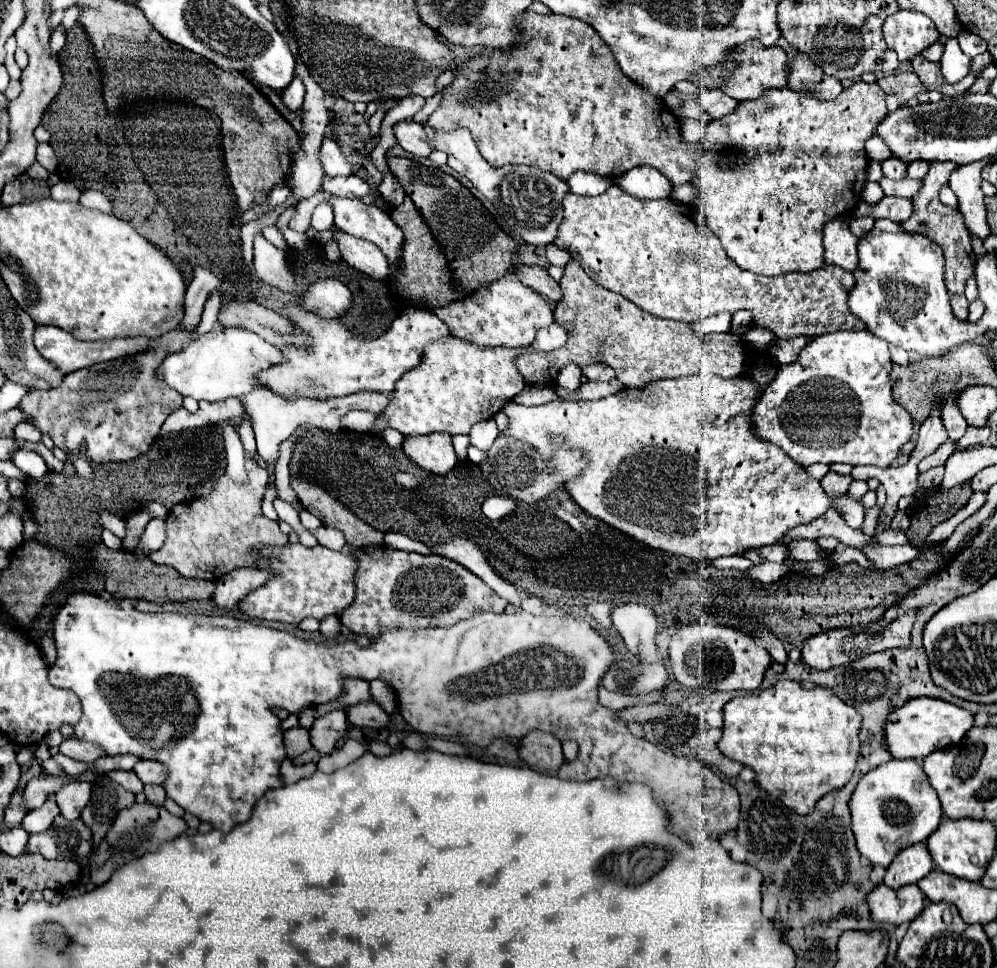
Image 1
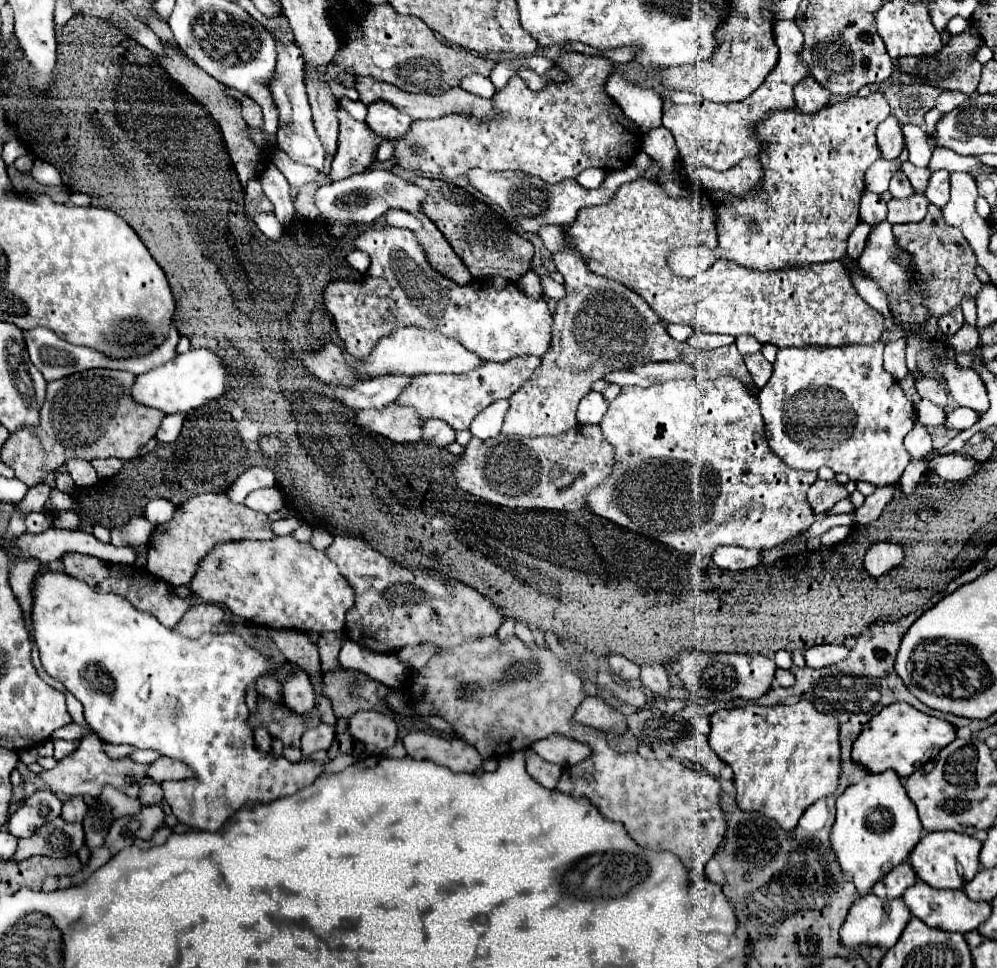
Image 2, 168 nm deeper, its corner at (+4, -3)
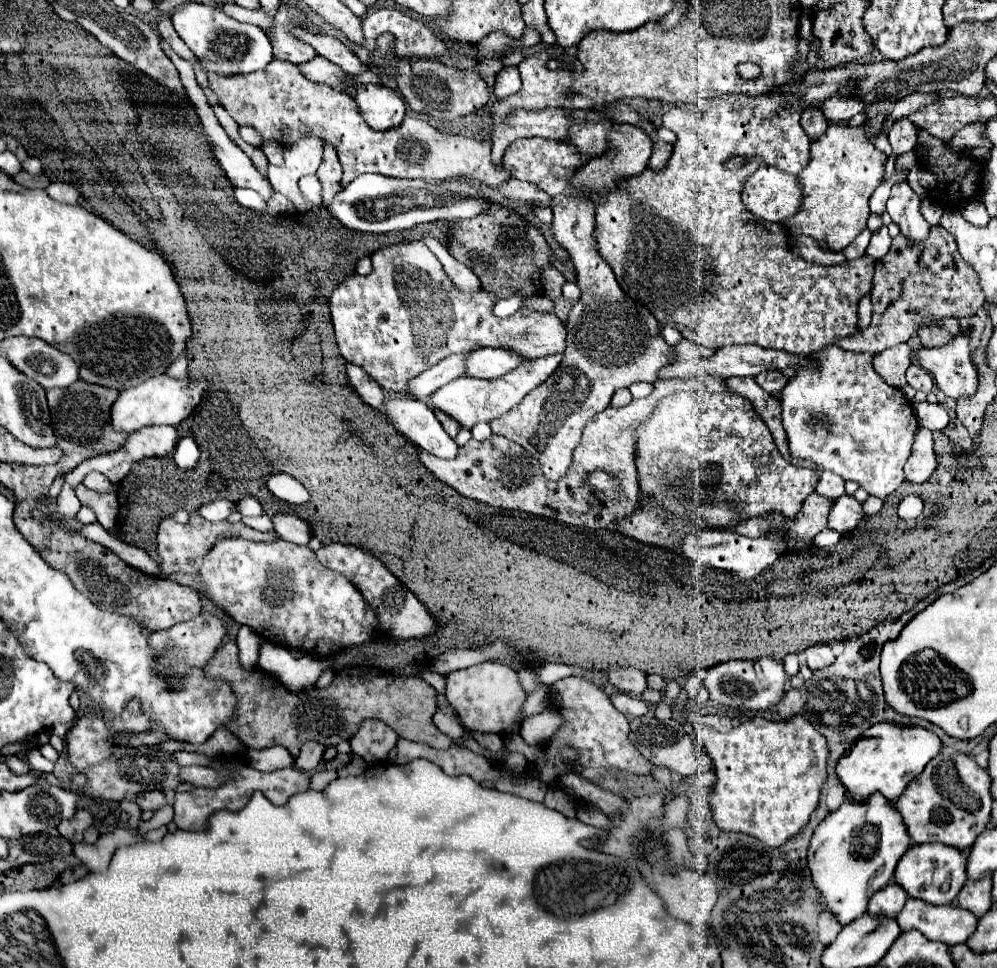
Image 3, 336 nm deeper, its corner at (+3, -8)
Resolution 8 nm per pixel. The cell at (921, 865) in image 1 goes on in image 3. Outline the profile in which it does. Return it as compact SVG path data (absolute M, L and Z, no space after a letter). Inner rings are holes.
M891 882L881 892L875 892L869 900L869 914L885 914L885 916L897 916L899 910L907 902L907 892L899 888L899 884Z

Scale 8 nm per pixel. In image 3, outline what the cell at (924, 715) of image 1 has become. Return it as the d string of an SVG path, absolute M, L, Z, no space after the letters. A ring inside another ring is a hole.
M883 720L879 724L873 724L863 732L863 736L857 740L857 744L839 760L837 764L837 776L841 778L843 786L849 792L849 798L855 802L865 800L873 792L881 792L887 796L887 800L897 800L907 784L923 772L923 768L929 764L931 758L935 758L941 750L941 740L931 730L913 724L903 726L897 722Z

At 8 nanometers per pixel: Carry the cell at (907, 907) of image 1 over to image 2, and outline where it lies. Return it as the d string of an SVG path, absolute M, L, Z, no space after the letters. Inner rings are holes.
M870 893L866 897L860 897L852 905L846 921L840 927L840 943L844 947L848 947L848 949L854 949L854 947L860 947L860 945L872 945L872 947L886 947L886 949L890 949L898 941L898 937L902 935L902 931L904 931L906 923L910 921L910 917L912 915L906 909L902 899L882 901L882 899L878 899L876 895Z

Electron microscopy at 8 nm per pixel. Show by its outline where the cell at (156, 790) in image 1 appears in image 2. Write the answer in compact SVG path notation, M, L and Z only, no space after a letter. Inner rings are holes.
M144 783L140 787L140 795L138 795L142 805L160 805L164 799L164 793L160 789L158 783Z

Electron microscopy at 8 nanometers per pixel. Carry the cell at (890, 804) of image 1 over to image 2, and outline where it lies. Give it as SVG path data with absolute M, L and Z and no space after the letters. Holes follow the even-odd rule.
M894 771L866 775L836 799L836 823L830 833L830 845L842 873L852 875L860 897L868 895L878 879L904 863L922 835L924 829L916 807L906 797L906 789Z

